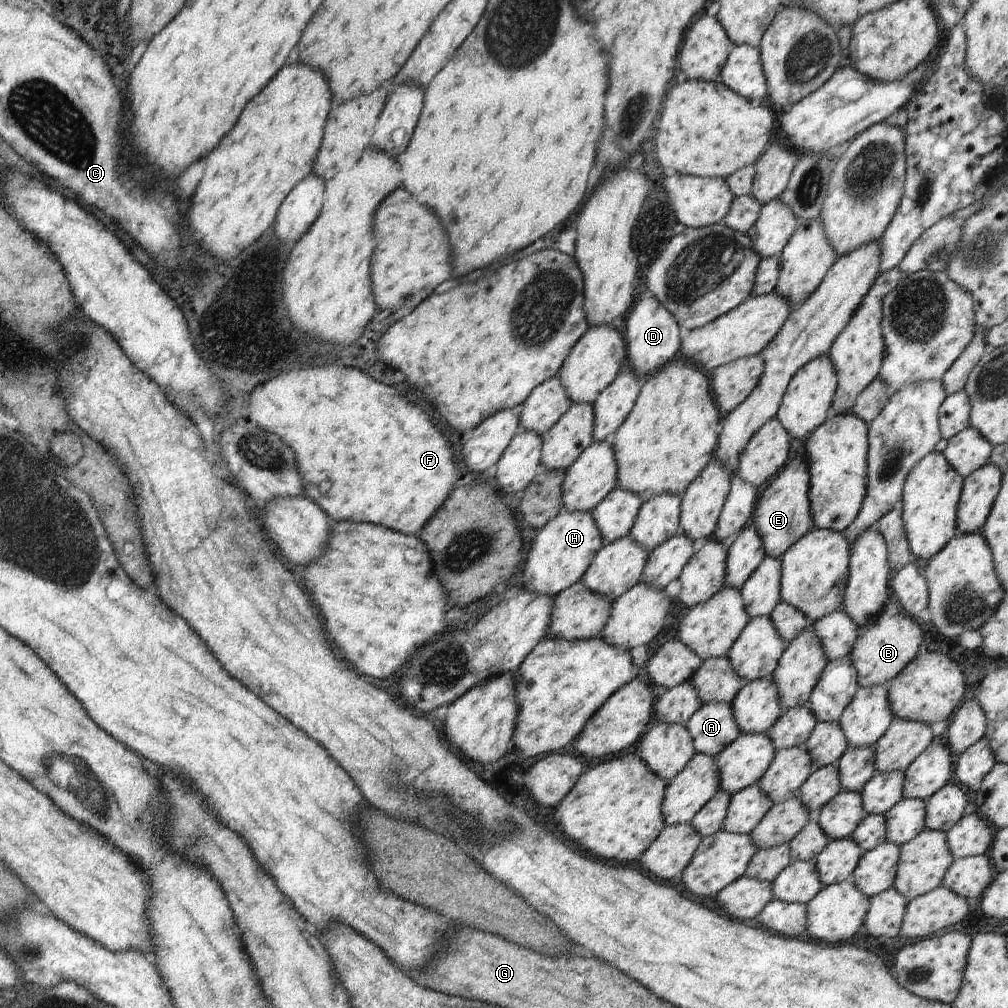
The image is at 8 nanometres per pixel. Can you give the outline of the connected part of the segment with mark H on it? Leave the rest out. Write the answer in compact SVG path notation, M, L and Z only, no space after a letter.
M563 511L537 530L524 566L523 588L531 593L555 596L581 581L584 572L602 549L602 534L588 512Z

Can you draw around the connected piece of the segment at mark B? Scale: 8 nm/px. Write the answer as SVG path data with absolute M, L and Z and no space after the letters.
M884 611L870 618L870 624L859 628L858 638L856 638L850 660L856 668L858 683L861 686L883 686L884 682L892 680L915 657L918 657L920 645L924 641L922 630L914 617L895 614L890 616Z

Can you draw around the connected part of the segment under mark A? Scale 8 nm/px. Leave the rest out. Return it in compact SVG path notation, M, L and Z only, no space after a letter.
M710 702L702 705L695 714L690 716L685 728L690 732L696 753L708 754L708 756L714 757L720 754L727 745L737 740L740 734L743 734L742 730L738 728L734 716L732 716L731 704L724 702Z

